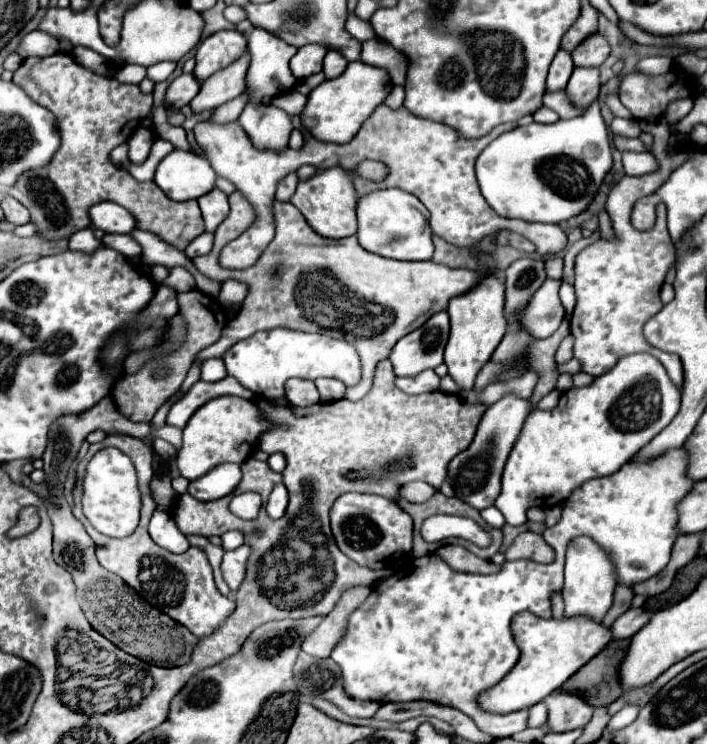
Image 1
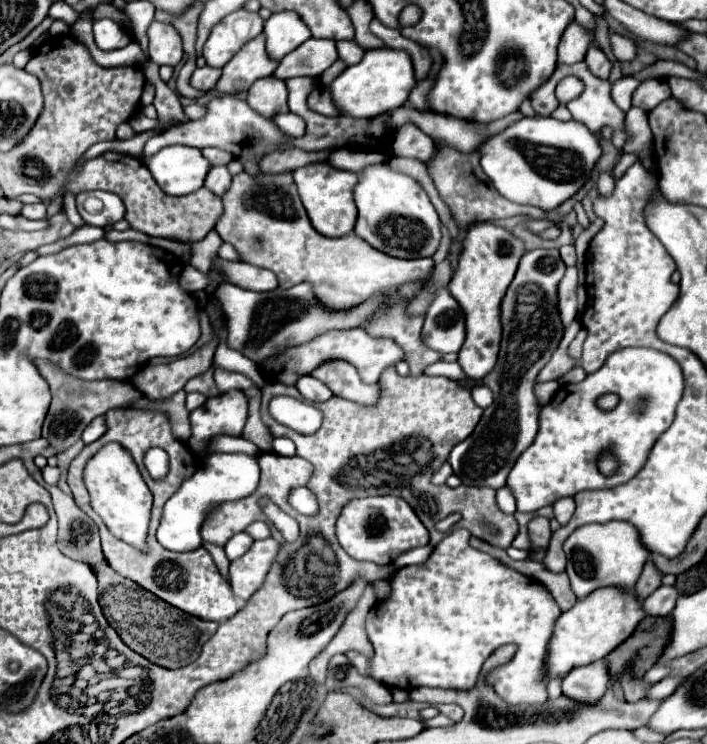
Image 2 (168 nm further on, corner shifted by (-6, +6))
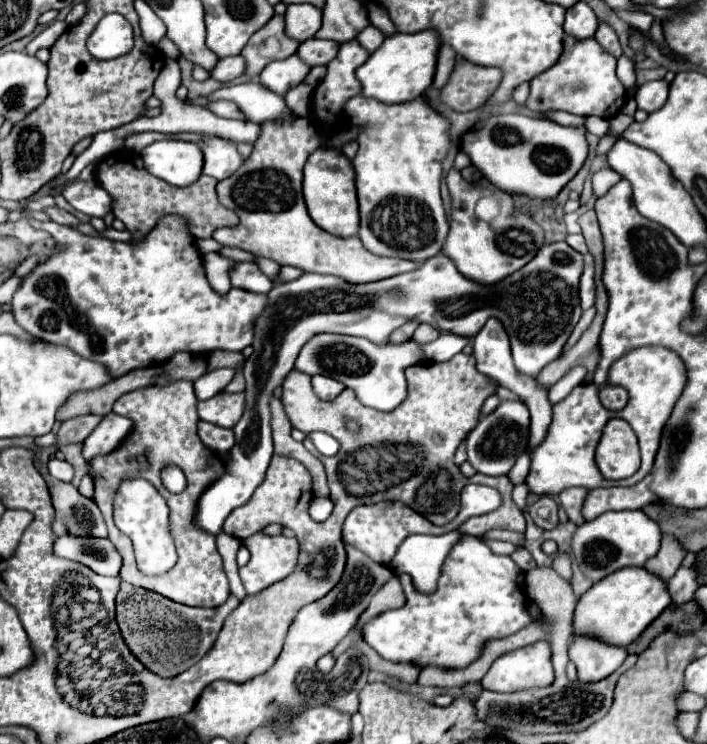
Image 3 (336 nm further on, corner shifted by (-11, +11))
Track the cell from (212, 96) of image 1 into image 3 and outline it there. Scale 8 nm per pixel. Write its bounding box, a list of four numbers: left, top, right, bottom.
[241,14,299,78]

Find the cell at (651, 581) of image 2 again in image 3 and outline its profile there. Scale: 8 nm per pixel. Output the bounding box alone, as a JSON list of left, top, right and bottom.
[645,534,687,582]

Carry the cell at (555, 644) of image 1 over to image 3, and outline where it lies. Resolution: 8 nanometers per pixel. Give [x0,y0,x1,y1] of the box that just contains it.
[573,568,671,646]

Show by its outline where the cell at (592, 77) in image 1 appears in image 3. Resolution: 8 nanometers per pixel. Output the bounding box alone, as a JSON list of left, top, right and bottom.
[593,22,621,58]

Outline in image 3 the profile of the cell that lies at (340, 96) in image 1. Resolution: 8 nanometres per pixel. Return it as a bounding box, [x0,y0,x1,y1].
[357,30,441,104]

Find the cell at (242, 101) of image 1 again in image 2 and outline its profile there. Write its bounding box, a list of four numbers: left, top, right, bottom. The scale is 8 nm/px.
[272,37,338,81]

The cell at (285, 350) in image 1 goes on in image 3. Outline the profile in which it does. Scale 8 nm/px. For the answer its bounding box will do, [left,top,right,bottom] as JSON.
[421,334,471,362]

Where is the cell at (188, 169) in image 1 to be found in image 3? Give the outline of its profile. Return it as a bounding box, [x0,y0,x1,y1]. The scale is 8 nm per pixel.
[141,140,203,186]

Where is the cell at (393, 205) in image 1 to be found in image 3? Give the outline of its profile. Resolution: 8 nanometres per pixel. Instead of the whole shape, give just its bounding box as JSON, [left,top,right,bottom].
[345,94,451,262]

